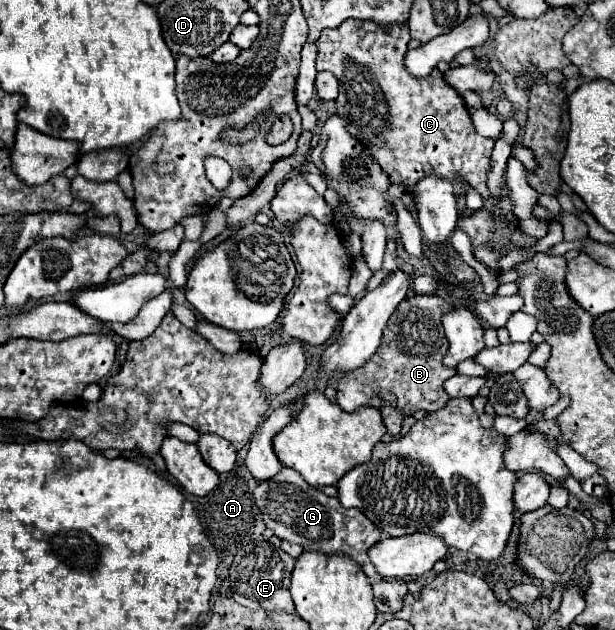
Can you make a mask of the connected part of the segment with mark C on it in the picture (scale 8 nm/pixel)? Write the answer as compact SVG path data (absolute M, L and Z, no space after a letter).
M347 19L337 29L325 29L321 33L317 41L317 71L331 71L337 77L339 87L347 93L351 91L351 103L337 105L337 113L347 121L347 129L353 137L363 139L367 145L373 145L373 157L379 161L383 171L389 173L391 183L405 183L405 193L409 193L413 183L429 173L441 175L445 179L453 179L457 175L473 189L477 189L483 199L487 199L489 189L485 177L491 167L491 151L495 147L495 139L481 137L475 131L463 97L445 81L439 69L423 79L407 73L405 53L409 39L409 27L401 23L381 27L373 21Z

